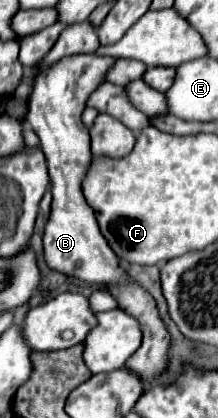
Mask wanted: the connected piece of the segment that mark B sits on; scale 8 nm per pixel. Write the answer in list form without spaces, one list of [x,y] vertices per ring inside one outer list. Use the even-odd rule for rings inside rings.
[[[80,54],[60,60],[48,72],[36,72],[36,84],[28,102],[28,122],[40,138],[52,184],[52,212],[44,228],[46,264],[52,270],[76,276],[86,282],[108,284],[108,290],[118,298],[120,310],[136,316],[142,322],[142,346],[134,352],[134,356],[130,356],[126,366],[134,370],[146,384],[150,384],[150,380],[166,368],[170,336],[158,316],[154,298],[144,288],[134,284],[118,266],[118,258],[98,228],[96,212],[82,194],[82,180],[92,164],[90,128],[82,122],[82,112],[86,110],[86,102],[92,92],[106,82],[106,74],[114,62],[116,58],[112,56]]]

